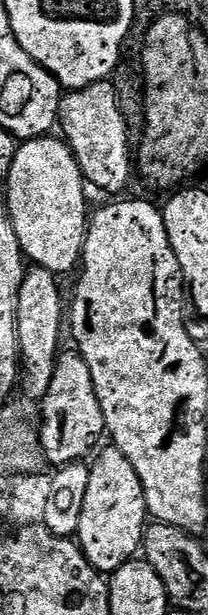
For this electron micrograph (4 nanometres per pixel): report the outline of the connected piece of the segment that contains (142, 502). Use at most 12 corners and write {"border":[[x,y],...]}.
{"border":[[101,448],[78,544],[111,575],[141,552],[150,514],[138,471]]}

